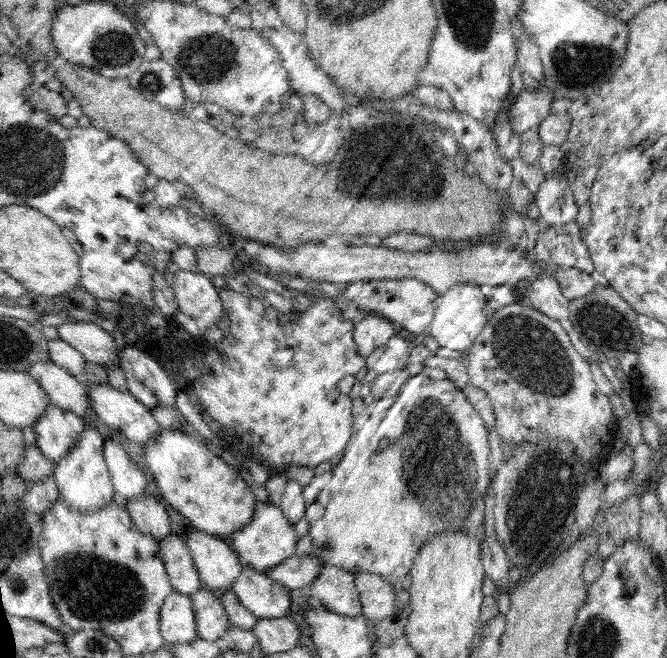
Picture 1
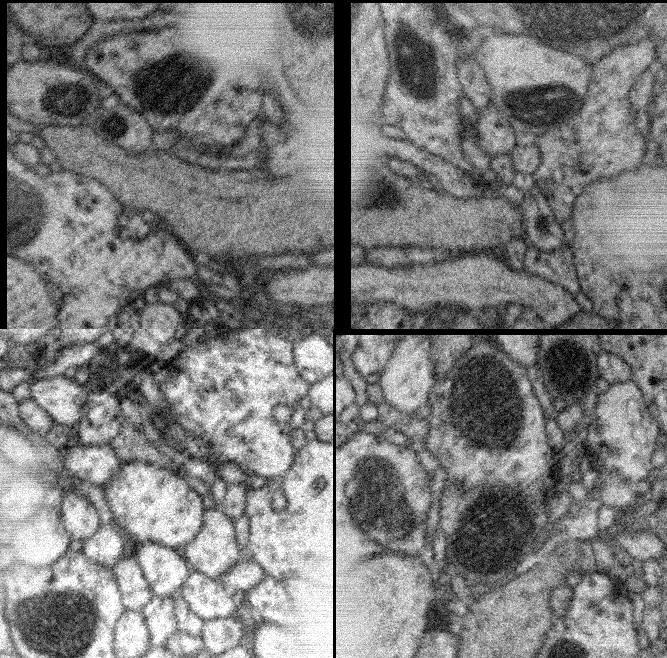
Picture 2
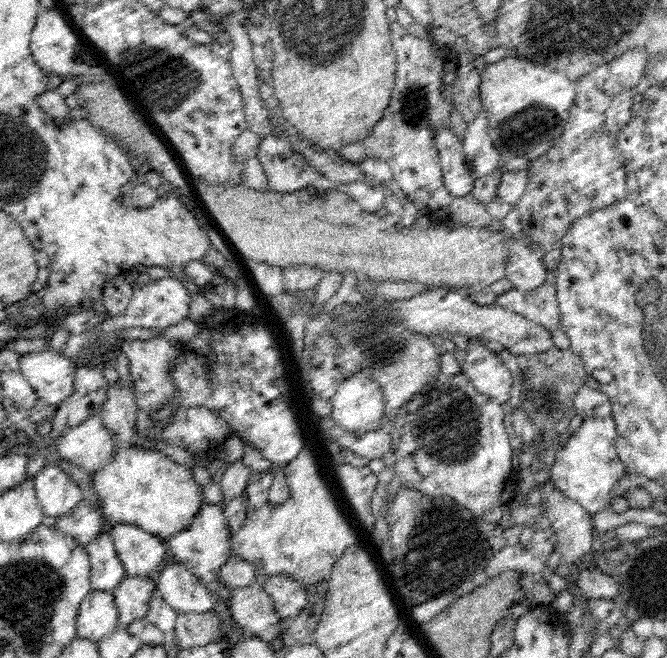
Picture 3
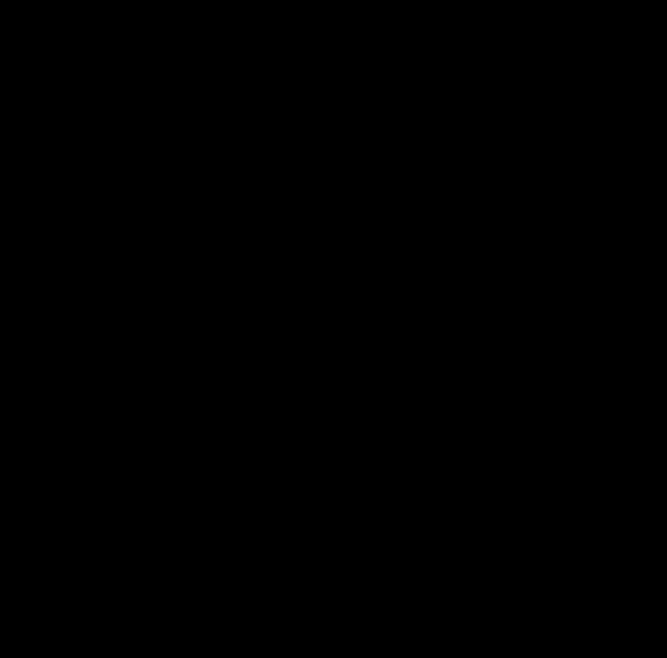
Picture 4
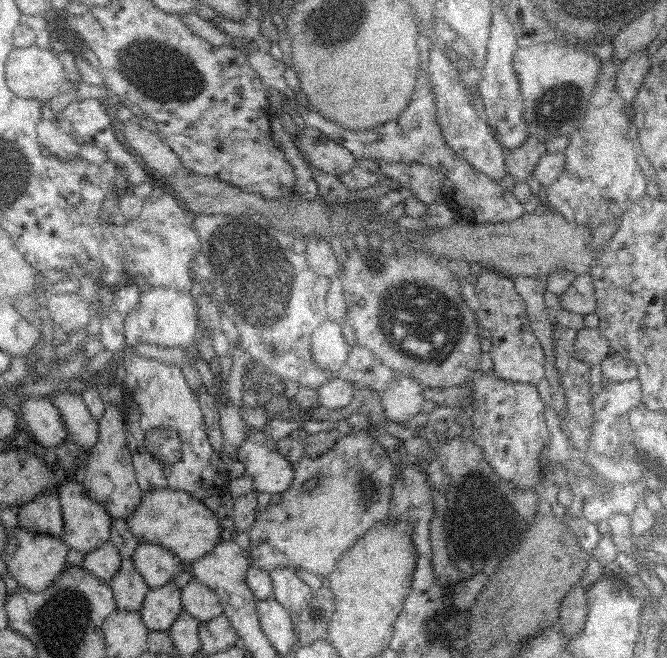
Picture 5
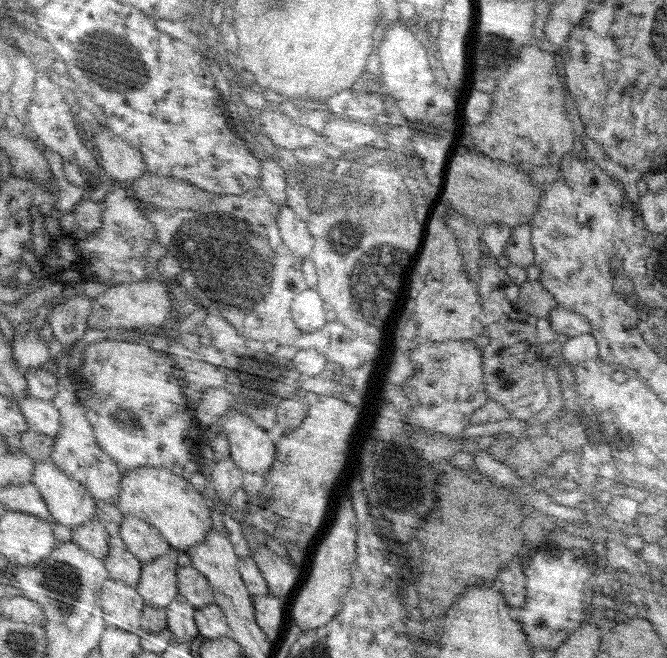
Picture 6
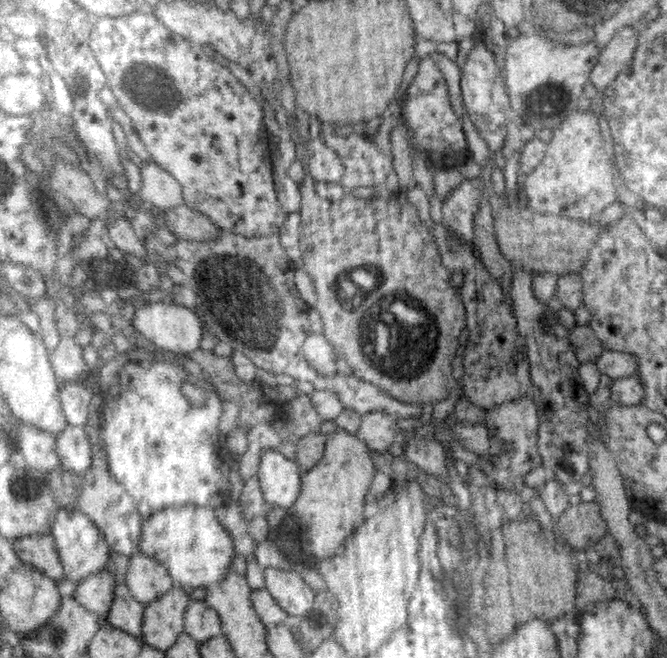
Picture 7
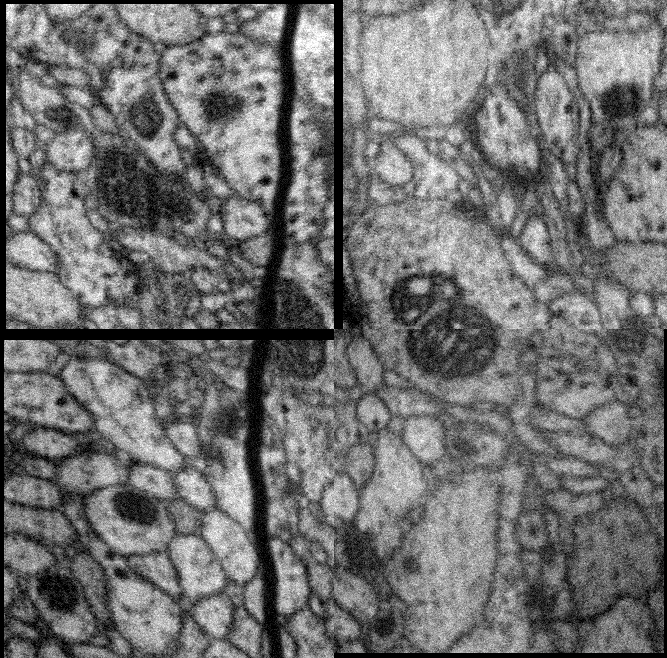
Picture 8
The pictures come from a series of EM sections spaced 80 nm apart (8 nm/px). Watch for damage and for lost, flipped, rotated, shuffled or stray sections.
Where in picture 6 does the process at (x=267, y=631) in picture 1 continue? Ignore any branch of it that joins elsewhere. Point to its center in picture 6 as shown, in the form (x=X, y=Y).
(x=211, y=622)

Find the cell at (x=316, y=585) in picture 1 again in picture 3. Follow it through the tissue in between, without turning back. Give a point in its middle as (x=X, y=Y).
(x=252, y=607)

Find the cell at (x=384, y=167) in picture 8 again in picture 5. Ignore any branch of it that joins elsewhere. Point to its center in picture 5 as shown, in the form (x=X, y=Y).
(x=320, y=151)

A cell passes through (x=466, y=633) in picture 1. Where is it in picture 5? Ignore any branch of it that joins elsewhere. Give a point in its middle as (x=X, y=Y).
(x=371, y=581)

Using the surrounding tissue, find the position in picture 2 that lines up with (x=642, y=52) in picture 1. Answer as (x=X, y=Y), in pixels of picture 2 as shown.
(x=595, y=100)

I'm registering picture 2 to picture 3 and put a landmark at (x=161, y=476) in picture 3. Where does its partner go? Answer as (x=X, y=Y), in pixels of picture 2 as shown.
(x=176, y=493)

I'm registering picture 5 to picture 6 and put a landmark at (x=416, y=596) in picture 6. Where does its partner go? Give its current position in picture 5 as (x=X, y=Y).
(x=477, y=626)

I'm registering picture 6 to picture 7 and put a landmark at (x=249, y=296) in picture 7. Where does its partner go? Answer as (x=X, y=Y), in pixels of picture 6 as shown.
(x=237, y=253)

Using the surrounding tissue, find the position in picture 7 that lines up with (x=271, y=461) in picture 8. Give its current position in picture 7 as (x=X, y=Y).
(x=210, y=425)

